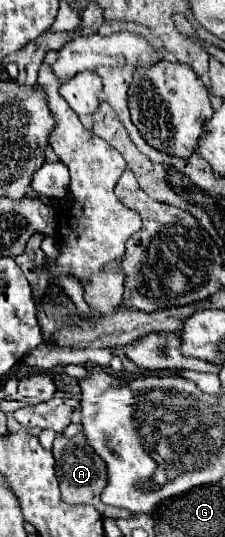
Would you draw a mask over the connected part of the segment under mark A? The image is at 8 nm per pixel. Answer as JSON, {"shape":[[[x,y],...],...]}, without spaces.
{"shape":[[[78,433],[74,437],[58,435],[54,439],[52,453],[56,457],[56,477],[60,481],[62,501],[66,501],[70,505],[84,505],[84,503],[94,505],[102,517],[110,517],[110,519],[120,519],[120,517],[130,519],[132,517],[130,511],[118,509],[118,507],[108,507],[100,501],[100,493],[106,487],[106,463],[102,463],[102,459],[98,459],[94,449],[88,445],[84,433]]]}

